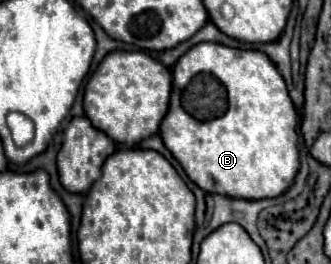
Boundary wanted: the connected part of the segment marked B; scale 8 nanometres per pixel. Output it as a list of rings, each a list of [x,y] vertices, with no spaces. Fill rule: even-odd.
[[[199,43],[191,47],[173,67],[173,89],[169,111],[161,121],[159,135],[171,155],[181,163],[189,179],[207,193],[233,199],[273,199],[283,195],[297,171],[297,113],[287,93],[281,73],[261,51],[233,49],[219,43]]]

